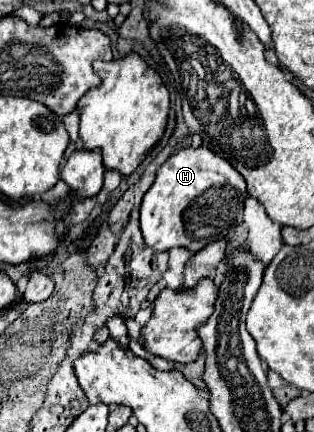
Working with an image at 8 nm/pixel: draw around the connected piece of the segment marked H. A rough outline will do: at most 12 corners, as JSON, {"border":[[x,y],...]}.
{"border":[[180,148],[142,198],[146,246],[192,252],[242,222],[244,178]]}

